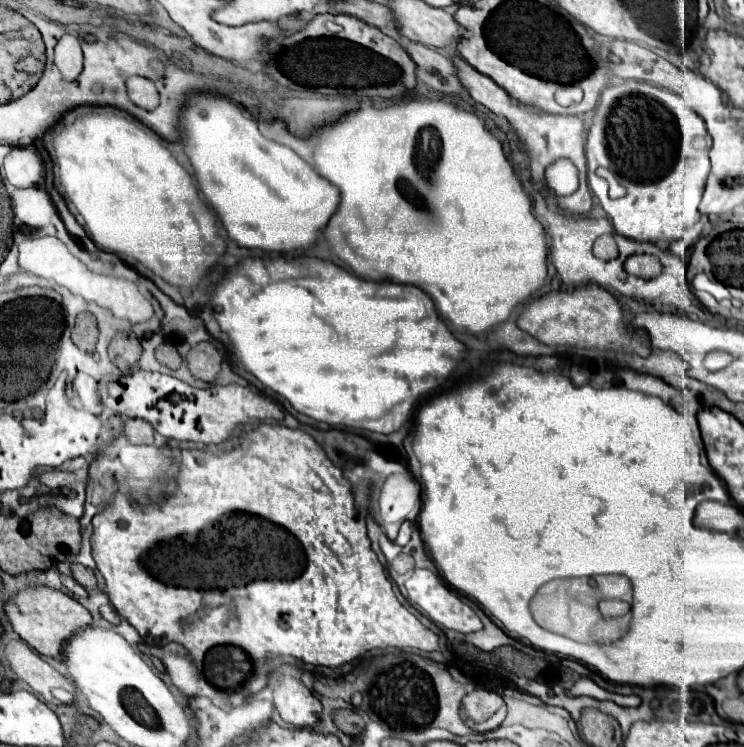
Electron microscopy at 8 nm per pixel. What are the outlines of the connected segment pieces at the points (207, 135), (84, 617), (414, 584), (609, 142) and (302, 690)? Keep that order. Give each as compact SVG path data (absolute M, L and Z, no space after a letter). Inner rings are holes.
M204 94L194 96L182 110L180 122L184 132L184 150L196 170L200 190L218 212L228 236L236 240L238 246L250 250L258 248L266 254L286 254L308 250L316 244L318 234L324 230L340 202L340 192L334 184L328 184L328 180L316 174L316 170L288 146L264 138L258 130L258 122L226 98Z
M36 586L36 588L18 592L16 600L10 600L6 604L6 614L8 614L14 630L20 634L20 638L26 644L36 648L38 654L50 656L54 660L60 660L62 648L70 636L84 630L86 626L92 626L92 616L84 606L80 606L74 598L66 596L64 592L44 588L44 586Z
M414 570L412 576L406 580L406 590L408 590L408 602L418 608L426 618L430 618L436 626L440 628L448 628L448 630L456 630L462 634L470 634L470 632L478 632L482 630L482 620L478 618L478 614L466 606L460 598L460 594L456 590L452 590L442 576L438 576L432 570Z
M626 80L624 84L606 88L596 106L586 140L588 186L620 236L638 242L670 244L682 240L684 230L700 220L698 204L710 172L710 146L712 138L704 128L704 120L700 120L680 96L646 82ZM598 166L604 166L618 176L620 184L628 190L626 196L616 200L608 198L606 180L594 174Z
M282 676L274 688L274 706L286 724L296 728L312 728L322 718L320 700L296 678Z

